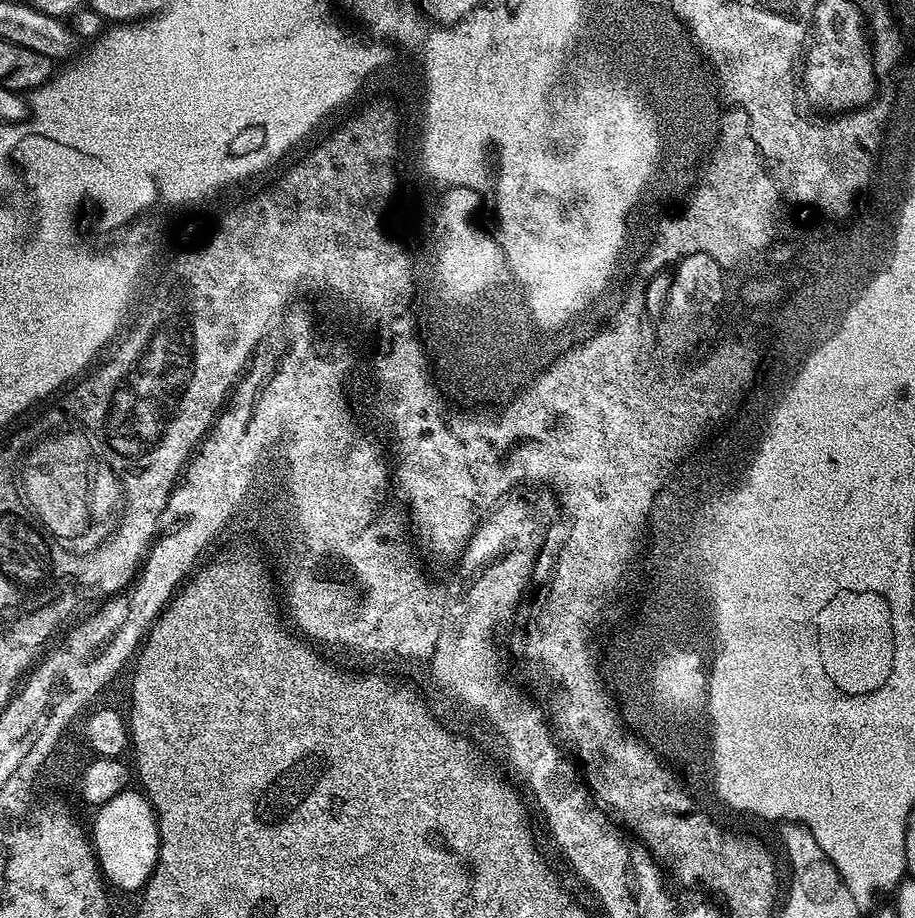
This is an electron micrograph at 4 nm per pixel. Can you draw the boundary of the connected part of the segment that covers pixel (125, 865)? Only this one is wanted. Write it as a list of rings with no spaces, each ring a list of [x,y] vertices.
[[[127,788],[97,807],[93,814],[90,839],[104,878],[122,890],[143,889],[160,853],[160,827],[148,797],[139,789]]]

